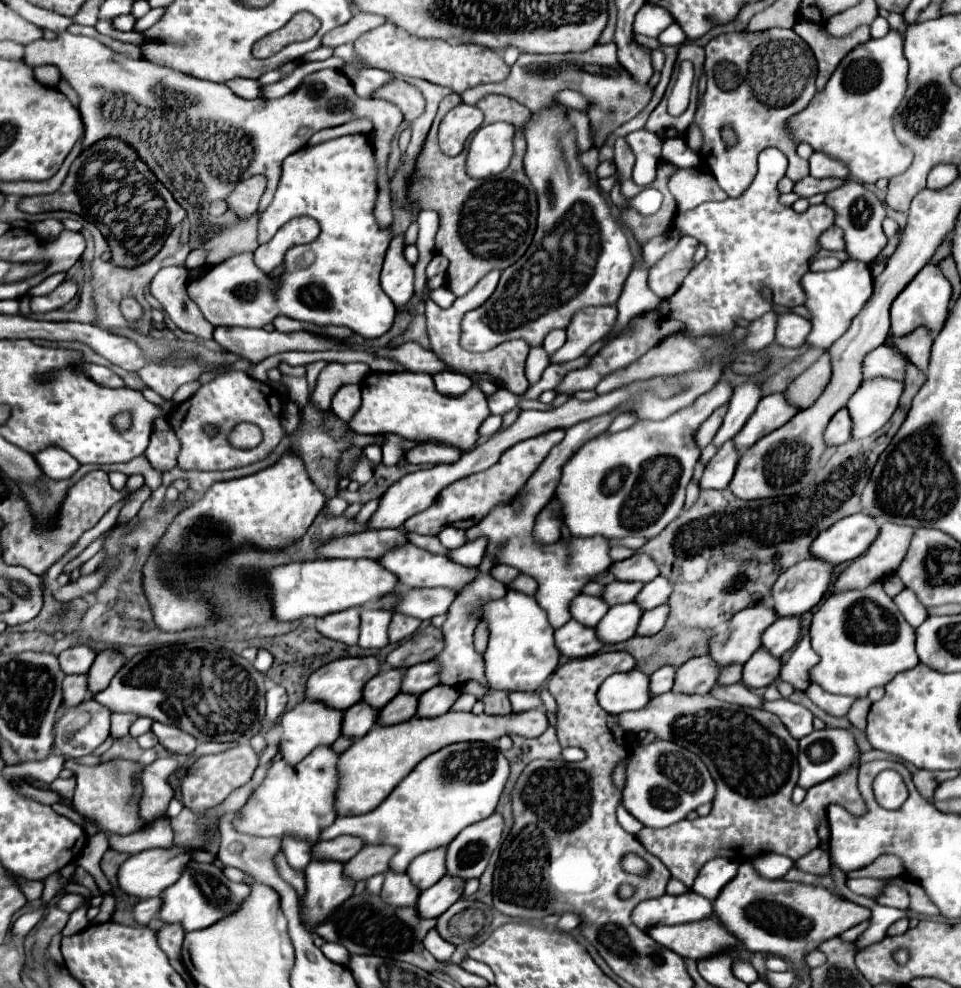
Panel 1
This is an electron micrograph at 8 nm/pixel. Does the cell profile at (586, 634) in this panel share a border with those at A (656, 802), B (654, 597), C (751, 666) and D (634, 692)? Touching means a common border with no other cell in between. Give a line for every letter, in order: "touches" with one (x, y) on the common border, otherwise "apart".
A: apart
B: apart
C: apart
D: apart

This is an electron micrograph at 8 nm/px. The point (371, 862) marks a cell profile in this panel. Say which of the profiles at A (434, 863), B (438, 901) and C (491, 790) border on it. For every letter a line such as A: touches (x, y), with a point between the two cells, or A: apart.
A: apart
B: apart
C: touches (386, 845)

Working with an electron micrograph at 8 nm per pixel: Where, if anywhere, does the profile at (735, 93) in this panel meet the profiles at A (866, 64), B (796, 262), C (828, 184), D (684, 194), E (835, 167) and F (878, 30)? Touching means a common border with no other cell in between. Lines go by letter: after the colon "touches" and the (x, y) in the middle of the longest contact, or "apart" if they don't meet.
A: touches (794, 114)
B: touches (757, 168)
C: touches (802, 178)
D: touches (718, 183)
E: touches (809, 166)
F: apart

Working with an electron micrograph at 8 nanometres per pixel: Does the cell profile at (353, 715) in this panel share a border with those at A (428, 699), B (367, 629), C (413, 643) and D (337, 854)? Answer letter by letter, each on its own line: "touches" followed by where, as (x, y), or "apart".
A: apart
B: apart
C: apart
D: apart

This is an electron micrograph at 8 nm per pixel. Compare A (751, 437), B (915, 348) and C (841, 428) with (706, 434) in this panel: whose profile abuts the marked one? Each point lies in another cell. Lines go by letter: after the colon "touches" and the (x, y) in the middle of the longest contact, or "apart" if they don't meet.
A: apart
B: apart
C: apart

